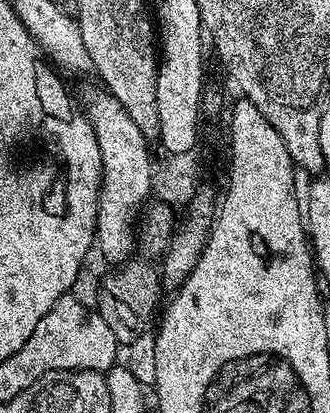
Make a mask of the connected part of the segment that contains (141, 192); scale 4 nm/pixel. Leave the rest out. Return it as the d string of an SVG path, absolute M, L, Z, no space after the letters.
M103 85L86 87L80 98L83 113L88 115L94 128L104 169L104 177L100 183L100 212L96 216L94 246L98 254L100 250L106 261L123 264L133 257L138 246L135 222L138 211L149 201L148 193L152 190L154 176L150 172L150 156L153 151L148 147L149 139L146 135L139 130L138 125L134 124L123 110L122 104Z

